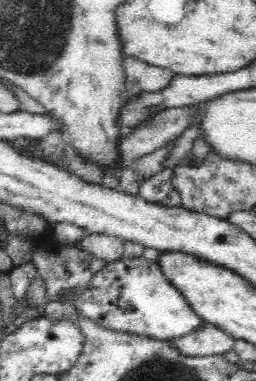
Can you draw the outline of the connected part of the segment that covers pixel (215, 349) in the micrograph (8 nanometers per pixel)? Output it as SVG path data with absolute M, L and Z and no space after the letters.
M204 322L193 332L174 339L174 344L186 356L224 356L235 350L235 340L230 334L218 331L215 325Z

